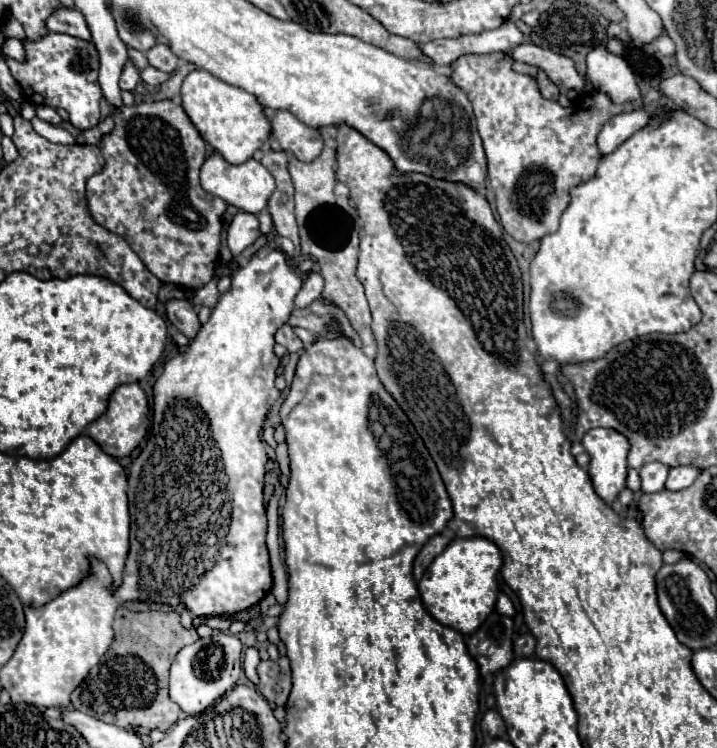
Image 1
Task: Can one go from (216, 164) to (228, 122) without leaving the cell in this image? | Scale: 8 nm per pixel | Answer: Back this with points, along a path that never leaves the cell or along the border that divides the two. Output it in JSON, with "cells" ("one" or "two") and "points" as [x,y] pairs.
{"cells":"two","points":[[212,150],[216,150],[232,165],[241,165],[248,159],[256,157]]}

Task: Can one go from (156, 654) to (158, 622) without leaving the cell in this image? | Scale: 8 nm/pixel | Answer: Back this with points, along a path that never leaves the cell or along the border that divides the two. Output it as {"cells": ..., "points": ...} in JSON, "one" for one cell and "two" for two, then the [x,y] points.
{"cells":"one","points":[[158,638]]}

